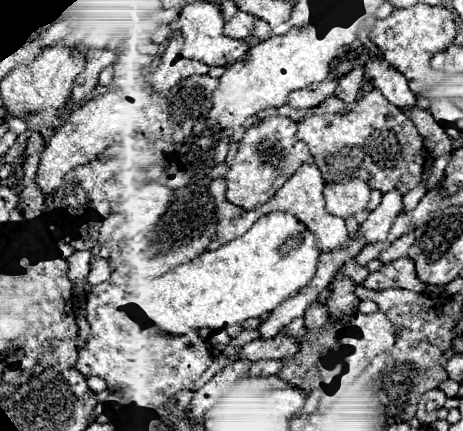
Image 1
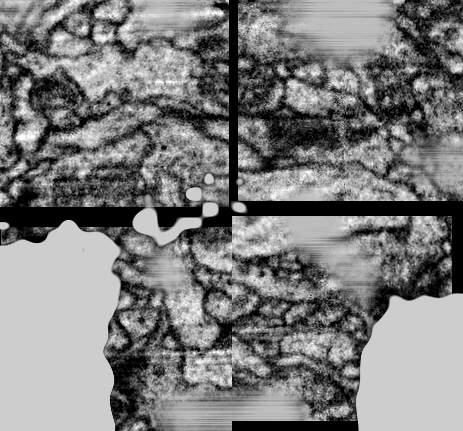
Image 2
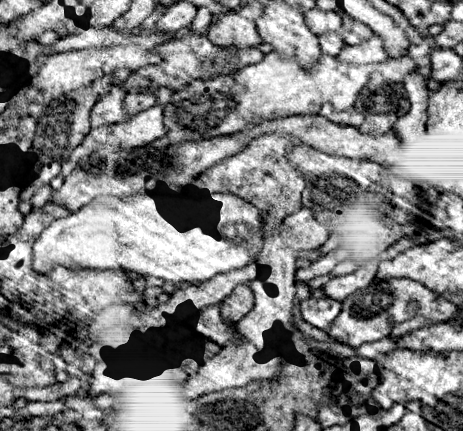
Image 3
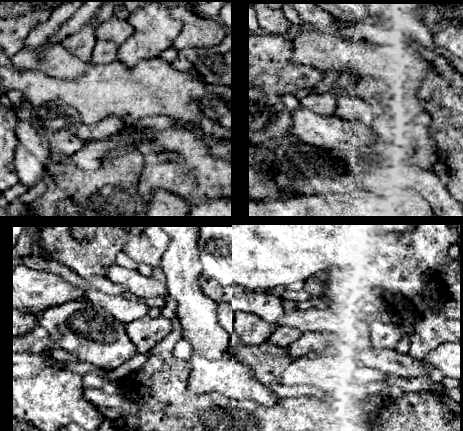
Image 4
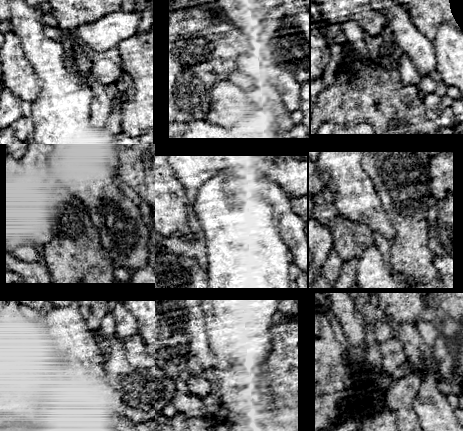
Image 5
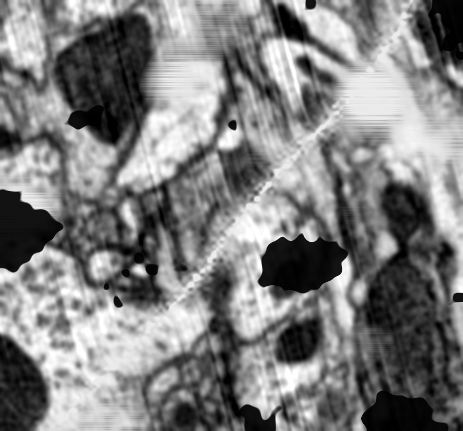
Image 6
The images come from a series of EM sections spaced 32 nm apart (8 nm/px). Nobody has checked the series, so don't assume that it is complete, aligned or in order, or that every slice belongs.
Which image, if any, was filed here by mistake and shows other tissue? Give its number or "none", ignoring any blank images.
6

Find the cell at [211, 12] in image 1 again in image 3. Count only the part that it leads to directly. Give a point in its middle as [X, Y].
[283, 27]

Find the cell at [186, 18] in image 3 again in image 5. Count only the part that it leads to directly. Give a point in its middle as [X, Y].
[37, 275]

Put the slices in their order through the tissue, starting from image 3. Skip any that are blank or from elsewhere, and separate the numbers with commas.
3, 2, 4, 5, 1

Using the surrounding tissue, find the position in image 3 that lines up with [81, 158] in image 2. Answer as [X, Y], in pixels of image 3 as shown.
[362, 165]

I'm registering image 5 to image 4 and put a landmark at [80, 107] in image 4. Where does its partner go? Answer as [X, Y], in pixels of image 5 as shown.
[74, 90]

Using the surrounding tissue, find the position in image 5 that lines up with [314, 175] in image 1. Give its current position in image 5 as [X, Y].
[191, 125]

